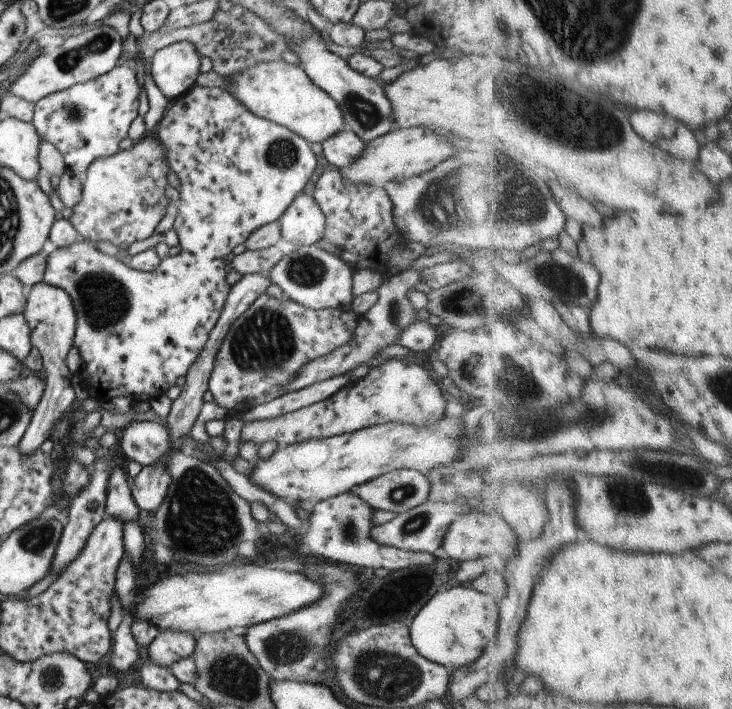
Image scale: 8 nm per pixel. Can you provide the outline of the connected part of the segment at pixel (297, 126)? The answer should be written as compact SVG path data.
M282 59L264 61L232 73L227 78L230 84L224 90L228 91L234 99L240 101L252 114L289 128L309 143L321 143L346 127L338 104L310 80L310 77L298 63L285 62Z

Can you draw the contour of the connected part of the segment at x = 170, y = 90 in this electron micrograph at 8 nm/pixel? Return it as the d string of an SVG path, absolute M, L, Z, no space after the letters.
M176 41L159 48L154 56L150 74L154 84L172 101L190 91L200 74L200 59L194 44Z

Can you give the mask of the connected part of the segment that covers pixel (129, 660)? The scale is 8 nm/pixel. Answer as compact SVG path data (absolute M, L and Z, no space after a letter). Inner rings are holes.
M123 607L123 617L120 626L114 634L112 648L112 665L118 672L125 672L139 657L140 647L137 646L131 633L131 624L136 620L133 607Z

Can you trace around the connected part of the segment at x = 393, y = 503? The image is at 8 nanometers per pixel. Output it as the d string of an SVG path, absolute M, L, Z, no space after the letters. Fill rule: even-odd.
M416 469L395 470L354 488L374 511L403 513L428 500L429 478Z

